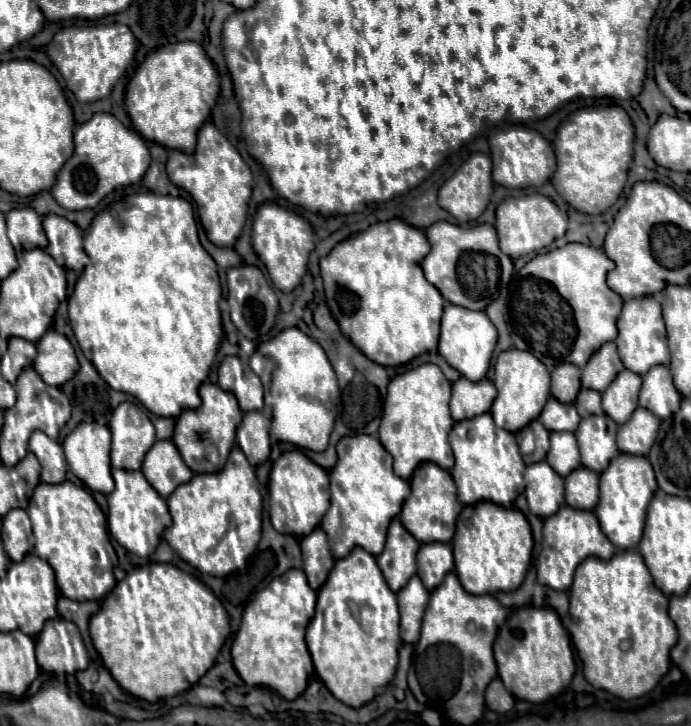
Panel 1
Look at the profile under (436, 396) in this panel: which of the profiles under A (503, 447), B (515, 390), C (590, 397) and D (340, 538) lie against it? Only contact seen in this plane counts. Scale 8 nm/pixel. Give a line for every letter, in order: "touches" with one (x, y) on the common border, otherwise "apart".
A: touches (450, 446)
B: apart
C: apart
D: touches (391, 458)

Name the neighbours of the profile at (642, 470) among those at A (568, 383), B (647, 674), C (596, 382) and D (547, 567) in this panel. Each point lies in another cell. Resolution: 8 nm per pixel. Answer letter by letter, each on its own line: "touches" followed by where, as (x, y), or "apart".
A: apart
B: touches (626, 549)
C: apart
D: touches (603, 531)

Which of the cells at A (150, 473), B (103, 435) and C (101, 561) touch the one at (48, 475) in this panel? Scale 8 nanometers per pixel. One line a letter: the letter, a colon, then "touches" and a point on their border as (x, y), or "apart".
A: apart
B: touches (65, 458)
C: touches (53, 483)

